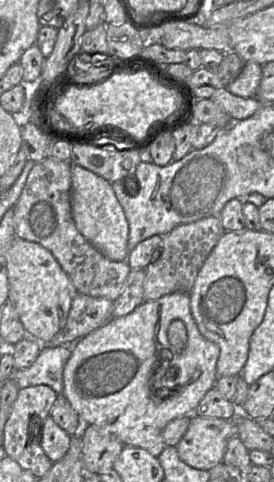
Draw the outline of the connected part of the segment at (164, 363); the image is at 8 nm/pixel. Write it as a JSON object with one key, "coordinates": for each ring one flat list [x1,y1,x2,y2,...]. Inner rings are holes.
{"coordinates":[[176,292,176,293,168,294,156,300,144,301,142,304,136,307,131,313,122,317,111,318,109,321,107,321,105,324,103,324,99,328,93,330,92,332,88,333,81,339,77,340,71,346,71,355,69,359,67,360,64,367,62,396,64,396,67,399,71,407,78,414,78,416,80,417,82,421,82,426,94,425,103,430,107,430,110,434,112,434,119,441,121,441,125,446,140,447,147,450,151,455,158,457,161,454,161,452,164,450,164,448,166,447,166,443,162,435,162,432,164,428,166,427,166,425,176,418,191,416,192,414,194,414,197,406,199,405,201,400,204,398,206,393,212,388,215,388,215,384,219,378,217,375,217,370,216,370,219,354,220,354,219,346,216,343,206,339,199,331,197,323,191,312,191,303,190,303,189,293],[174,320,183,321,186,325,187,334,188,334,188,344,186,349,183,350,181,353,175,353,176,357,173,357,170,351,164,351,164,350,169,350,173,348,173,346,170,344,168,340,167,332,171,322],[167,372,172,372,170,373,170,385,173,391,171,392,169,397,164,399,158,399,155,397,155,395,156,393,159,393,159,392,153,392,153,388,151,388,151,386,156,386,157,381,164,381,166,378]]}

